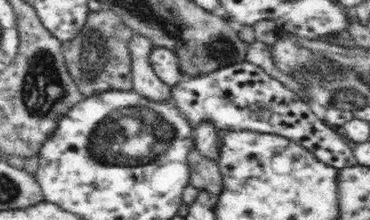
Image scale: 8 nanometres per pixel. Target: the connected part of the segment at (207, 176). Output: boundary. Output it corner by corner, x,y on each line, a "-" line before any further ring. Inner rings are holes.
195,149
190,152
192,180
190,184
198,190
206,190
212,194
220,194
223,188
223,176
216,157
210,157

